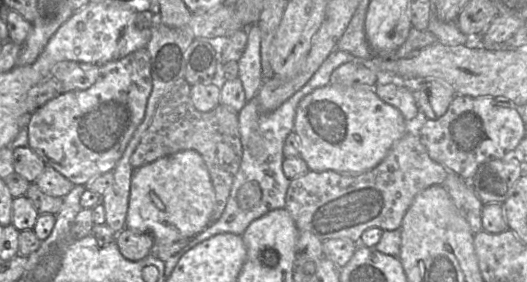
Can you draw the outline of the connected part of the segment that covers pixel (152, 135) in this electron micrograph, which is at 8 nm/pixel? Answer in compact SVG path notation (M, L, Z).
M182 80L159 100L151 123L130 158L130 164L136 170L179 151L198 152L209 171L215 193L215 205L211 215L211 222L214 222L225 210L233 180L243 157L238 116L222 104L211 111L200 112L194 107L190 92L191 85Z

